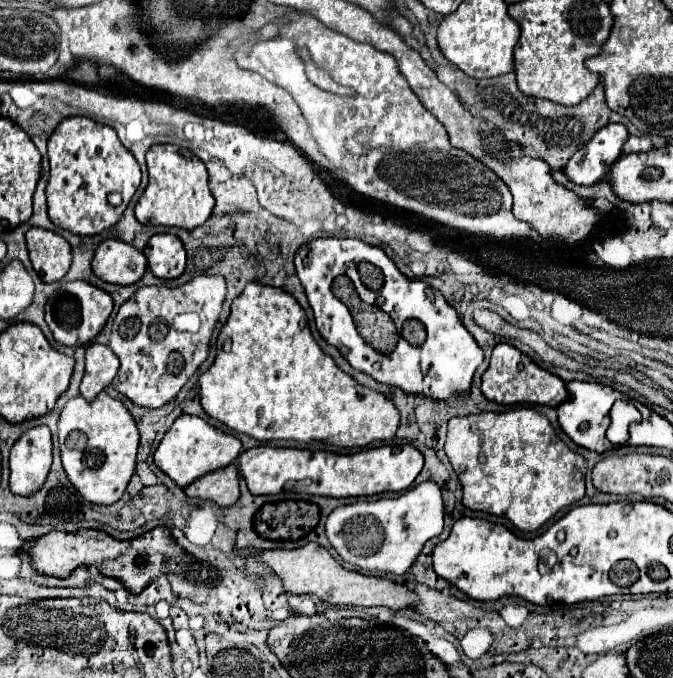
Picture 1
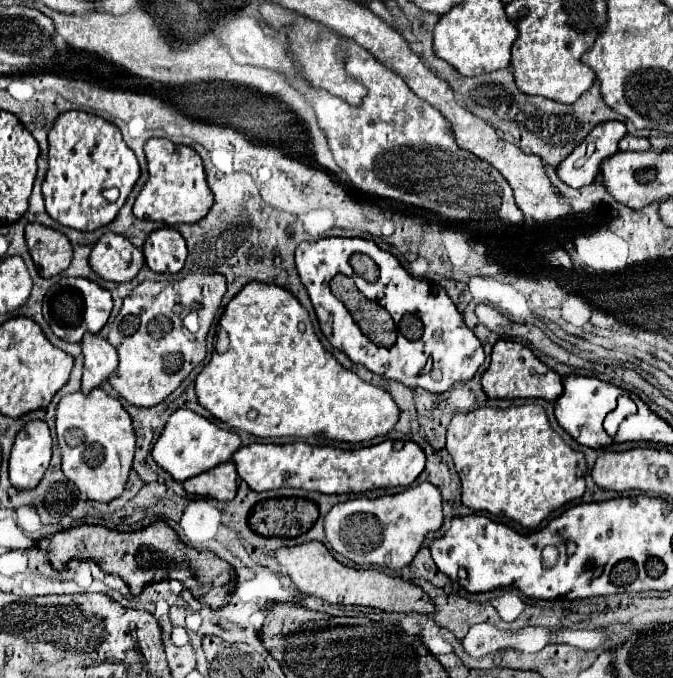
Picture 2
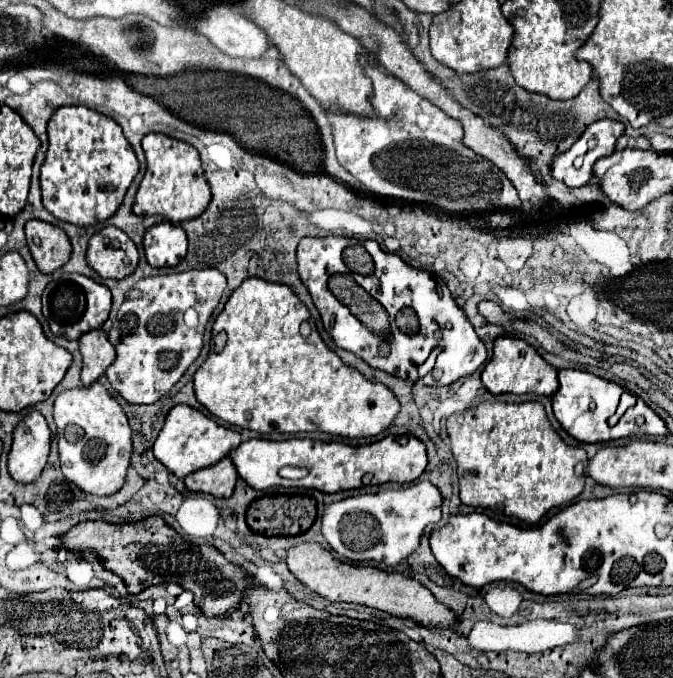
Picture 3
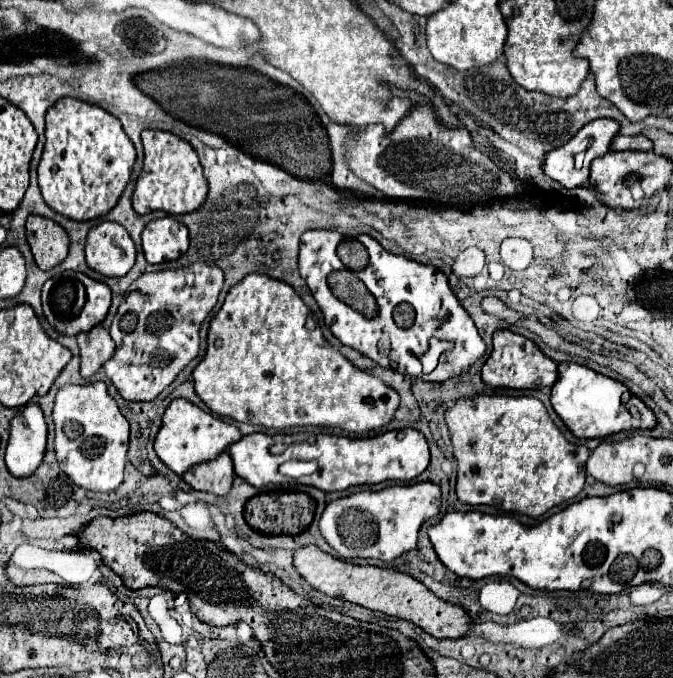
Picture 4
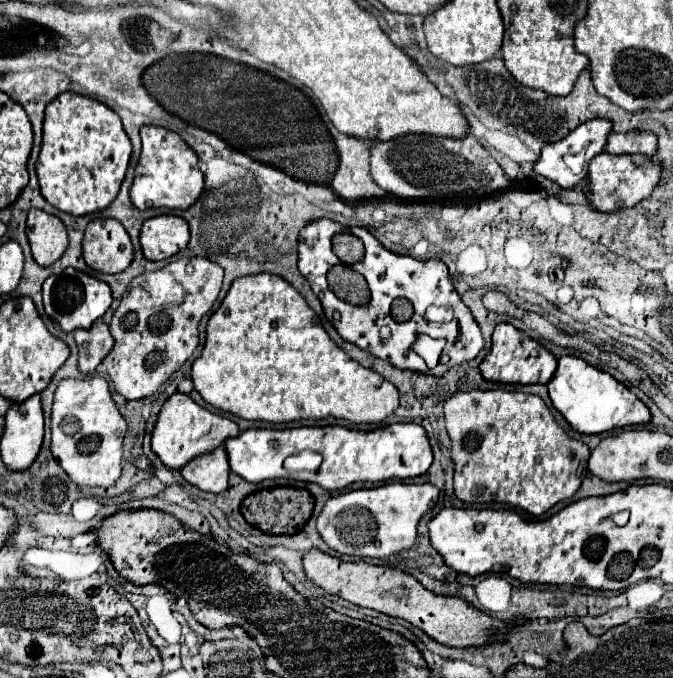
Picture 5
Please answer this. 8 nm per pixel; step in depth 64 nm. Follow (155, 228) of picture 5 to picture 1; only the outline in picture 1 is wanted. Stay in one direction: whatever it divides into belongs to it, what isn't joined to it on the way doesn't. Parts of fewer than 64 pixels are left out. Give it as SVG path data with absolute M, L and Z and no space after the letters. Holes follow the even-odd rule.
M158 234L148 240L148 248L142 250L148 268L162 280L174 280L184 272L186 250L184 244L174 234Z

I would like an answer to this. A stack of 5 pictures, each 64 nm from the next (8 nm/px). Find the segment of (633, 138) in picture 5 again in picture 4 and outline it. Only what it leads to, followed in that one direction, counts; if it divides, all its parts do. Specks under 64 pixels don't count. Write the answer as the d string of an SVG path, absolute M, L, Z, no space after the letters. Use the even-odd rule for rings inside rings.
M618 134L612 144L610 144L610 150L652 150L652 140L638 134L638 136L622 136Z

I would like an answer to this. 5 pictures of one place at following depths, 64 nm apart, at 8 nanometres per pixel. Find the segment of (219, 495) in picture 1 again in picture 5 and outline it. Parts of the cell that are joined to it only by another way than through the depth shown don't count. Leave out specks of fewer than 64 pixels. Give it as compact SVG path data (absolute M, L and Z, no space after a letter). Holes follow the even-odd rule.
M214 448L212 452L206 452L204 456L196 456L196 460L188 462L184 468L180 468L180 474L186 482L194 484L196 488L204 492L222 492L228 488L228 476L230 466L224 448Z

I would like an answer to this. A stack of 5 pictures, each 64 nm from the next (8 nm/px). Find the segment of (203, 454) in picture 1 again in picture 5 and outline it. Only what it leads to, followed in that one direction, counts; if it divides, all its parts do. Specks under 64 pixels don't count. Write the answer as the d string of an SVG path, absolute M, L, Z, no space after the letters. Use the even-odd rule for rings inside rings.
M174 392L162 404L162 410L160 410L158 420L154 424L152 452L162 460L164 466L168 466L172 470L180 470L194 456L210 452L210 450L222 446L226 438L232 438L232 436L238 436L238 434L240 434L240 428L238 428L236 422L202 408L188 394Z

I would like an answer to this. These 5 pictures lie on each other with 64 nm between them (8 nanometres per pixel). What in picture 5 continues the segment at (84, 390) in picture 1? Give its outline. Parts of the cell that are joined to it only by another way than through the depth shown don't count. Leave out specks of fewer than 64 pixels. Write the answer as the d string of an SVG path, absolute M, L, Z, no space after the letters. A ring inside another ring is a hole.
M96 320L88 330L78 328L74 338L78 344L78 368L82 374L92 374L114 346L114 338L102 320Z

